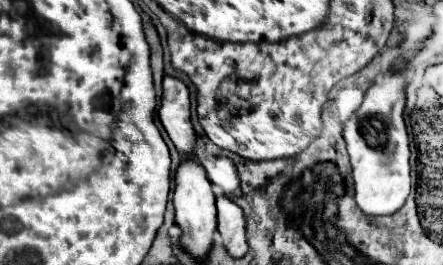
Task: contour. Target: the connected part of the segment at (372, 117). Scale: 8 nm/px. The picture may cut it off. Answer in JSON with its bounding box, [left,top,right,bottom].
[344,73,410,215]

